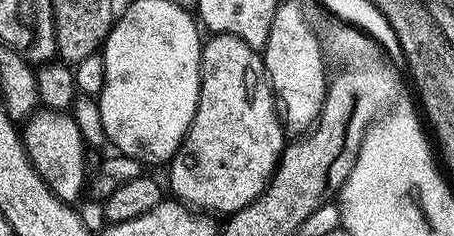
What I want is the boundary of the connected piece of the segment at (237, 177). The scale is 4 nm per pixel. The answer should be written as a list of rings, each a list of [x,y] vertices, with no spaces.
[[[212,34],[209,39],[209,42],[207,39],[200,48],[200,95],[196,105],[196,115],[192,121],[192,127],[188,130],[188,135],[184,138],[184,143],[181,144],[180,150],[171,160],[170,169],[172,171],[168,174],[168,182],[172,185],[173,192],[176,193],[173,195],[179,201],[201,208],[206,212],[216,212],[212,210],[218,210],[224,214],[223,216],[231,216],[250,205],[268,187],[272,175],[276,172],[280,156],[284,153],[286,131],[282,125],[281,115],[278,113],[277,103],[274,101],[272,87],[268,84],[268,74],[264,71],[263,57],[254,48],[250,48],[250,44],[246,44],[246,40],[242,40],[238,36]]]

